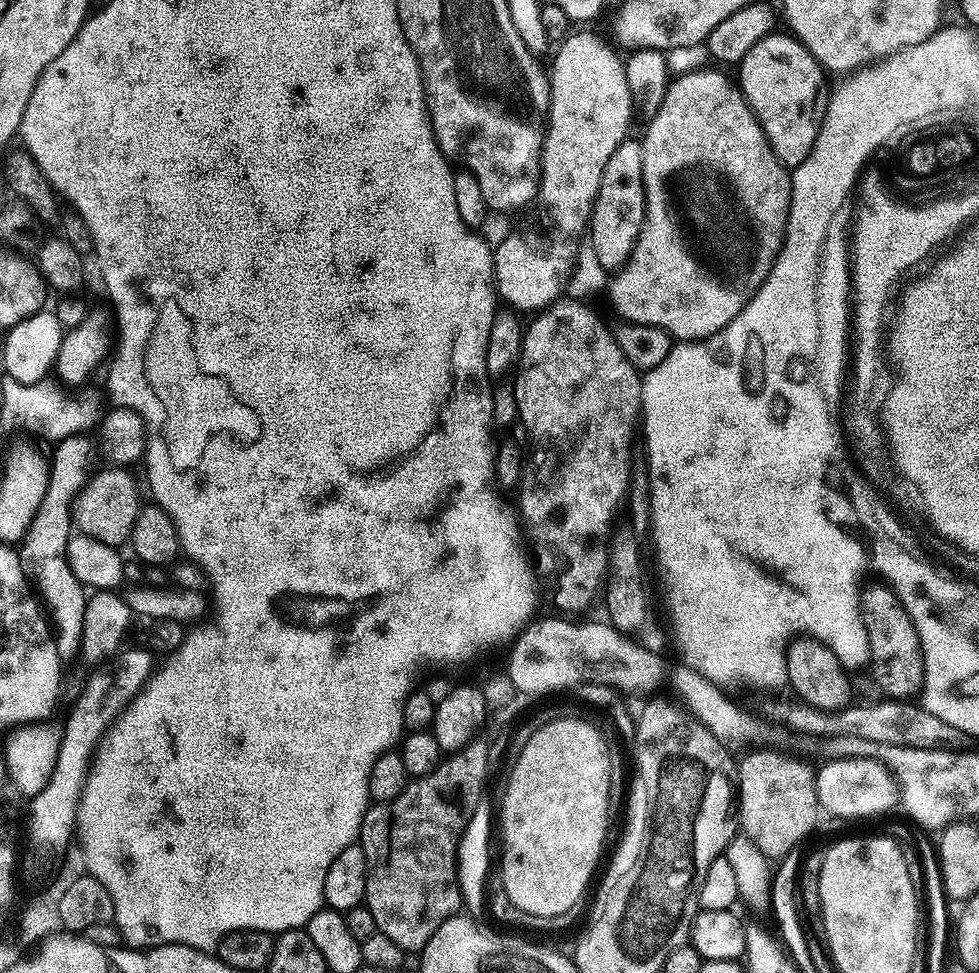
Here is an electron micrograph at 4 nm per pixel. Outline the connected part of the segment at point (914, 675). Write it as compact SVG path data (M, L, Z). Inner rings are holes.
M887 586L863 589L860 598L860 614L868 631L866 656L872 659L872 676L885 697L908 700L924 687L923 650L918 630L900 605L900 599Z

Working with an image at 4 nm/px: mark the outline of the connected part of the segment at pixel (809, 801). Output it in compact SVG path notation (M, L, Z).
M752 750L744 761L738 764L738 824L742 832L758 846L772 862L779 861L792 849L799 849L803 840L816 828L816 819L822 816L822 809L816 793L816 772L808 764L795 760L792 756L783 756L780 752Z

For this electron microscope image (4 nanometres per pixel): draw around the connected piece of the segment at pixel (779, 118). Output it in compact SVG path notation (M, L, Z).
M773 34L754 42L750 54L746 54L746 58L742 58L739 62L738 87L748 100L757 122L762 126L774 154L785 168L791 170L806 162L806 154L814 150L814 138L818 138L820 123L823 122L824 111L828 108L830 84L824 81L826 70L816 61L814 54L810 54L808 47L791 34L783 35Z

